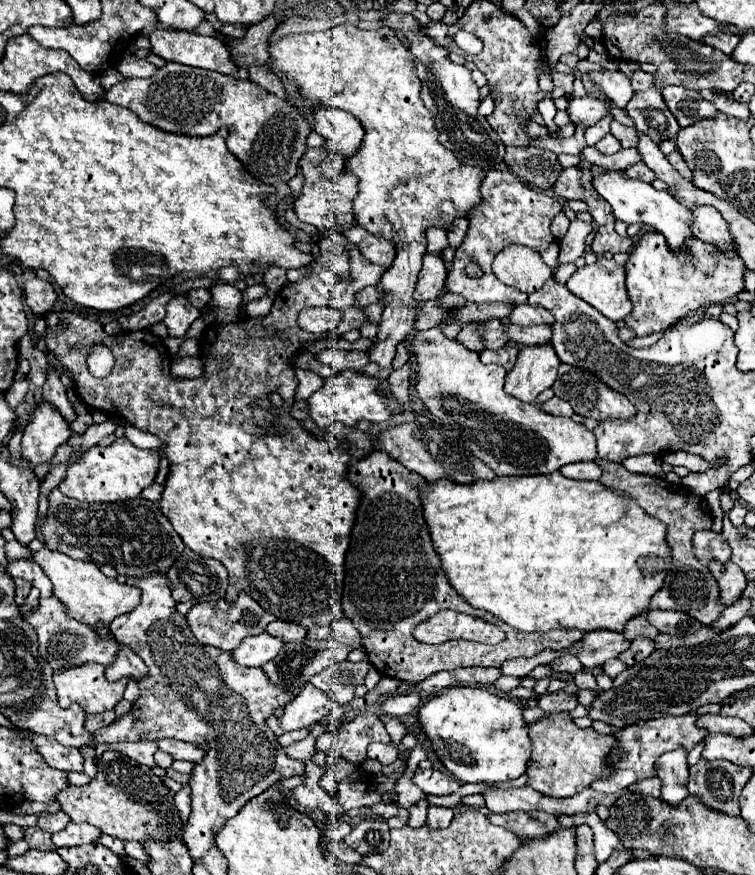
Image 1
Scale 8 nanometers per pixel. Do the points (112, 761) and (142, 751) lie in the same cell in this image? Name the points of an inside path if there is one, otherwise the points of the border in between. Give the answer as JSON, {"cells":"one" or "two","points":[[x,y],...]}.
{"cells":"two","points":[[97,764],[104,752],[113,750],[113,752],[121,752],[124,756],[135,760],[139,765],[148,766],[148,768],[152,769]]}

